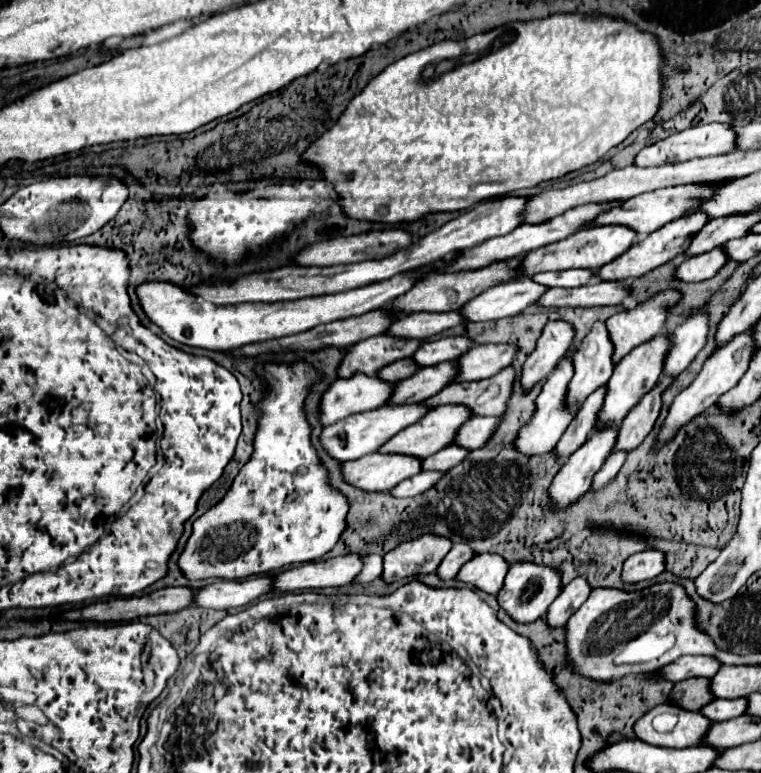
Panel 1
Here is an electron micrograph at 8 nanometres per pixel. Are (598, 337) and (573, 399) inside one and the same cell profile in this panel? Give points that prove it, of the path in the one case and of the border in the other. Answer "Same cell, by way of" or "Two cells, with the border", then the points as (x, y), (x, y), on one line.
Same cell, by way of (603, 354), (577, 392)

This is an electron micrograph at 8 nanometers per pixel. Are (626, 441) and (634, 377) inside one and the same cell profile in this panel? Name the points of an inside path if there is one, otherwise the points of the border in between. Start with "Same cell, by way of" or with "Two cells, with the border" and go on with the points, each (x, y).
Two cells, with the border (617, 427), (620, 426), (620, 423), (624, 421), (628, 413), (640, 402), (640, 399), (659, 384), (659, 380), (663, 376)

